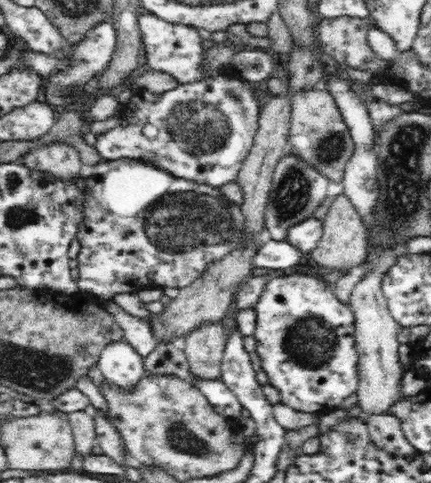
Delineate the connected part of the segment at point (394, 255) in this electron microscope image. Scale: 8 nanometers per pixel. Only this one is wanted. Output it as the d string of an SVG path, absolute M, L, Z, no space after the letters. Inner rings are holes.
M405 244L398 250L388 250L373 256L367 256L366 261L375 265L375 272L362 279L350 293L350 306L356 313L356 344L360 350L360 383L356 393L358 407L362 412L362 420L372 417L396 417L394 407L404 401L402 394L402 379L406 369L400 361L400 347L398 343L398 330L402 327L389 313L387 300L381 291L382 275L388 270L399 256L404 255Z

